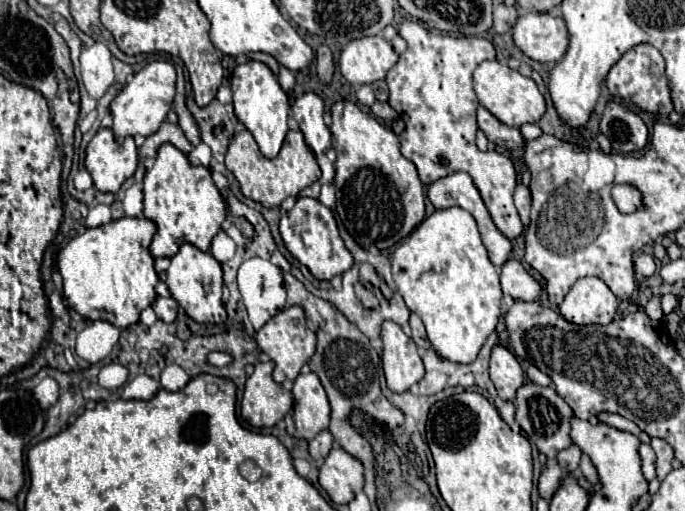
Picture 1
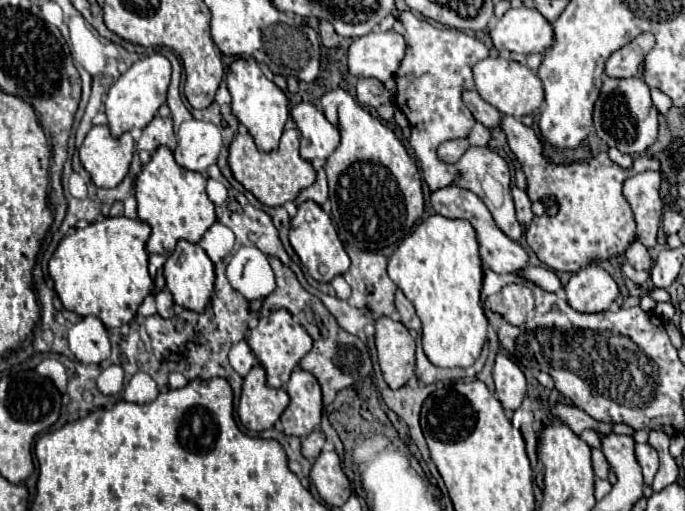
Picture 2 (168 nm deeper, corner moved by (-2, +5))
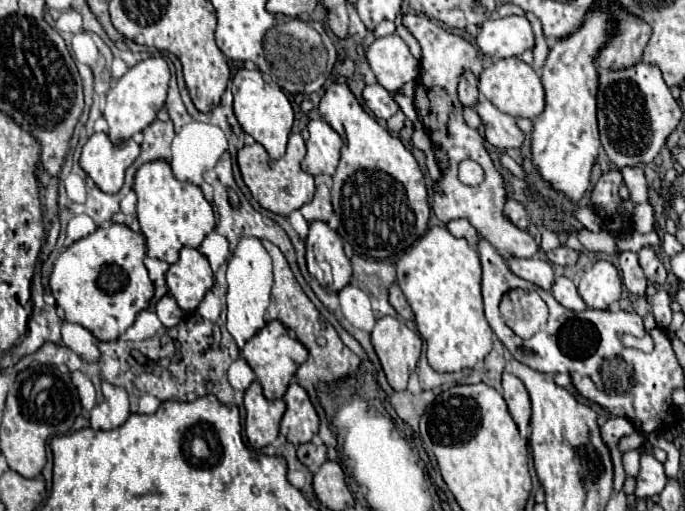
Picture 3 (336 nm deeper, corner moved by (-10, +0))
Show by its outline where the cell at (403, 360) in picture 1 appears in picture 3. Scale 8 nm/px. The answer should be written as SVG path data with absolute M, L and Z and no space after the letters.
M381 317L371 331L371 343L389 385L395 391L407 389L407 379L419 361L421 337L399 319Z

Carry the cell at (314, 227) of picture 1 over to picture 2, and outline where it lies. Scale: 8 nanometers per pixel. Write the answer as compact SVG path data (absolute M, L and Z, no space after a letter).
M313 200L303 202L297 208L297 214L291 218L291 230L289 230L289 242L293 246L293 250L297 252L297 256L301 258L301 263L305 270L317 280L317 282L328 283L337 276L337 274L345 274L351 266L351 260L333 228L333 222L329 218L329 214L323 212L323 208L319 204L315 204Z

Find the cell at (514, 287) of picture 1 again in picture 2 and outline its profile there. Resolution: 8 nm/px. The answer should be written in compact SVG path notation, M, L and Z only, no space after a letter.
M527 264L525 268L521 268L519 276L525 278L525 280L529 280L529 282L533 282L535 286L539 286L539 288L543 288L543 290L547 290L547 292L559 292L559 290L561 290L559 278L557 278L555 272L549 270L549 268Z

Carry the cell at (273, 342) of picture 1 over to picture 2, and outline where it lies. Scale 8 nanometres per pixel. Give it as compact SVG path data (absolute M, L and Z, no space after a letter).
M281 308L271 312L265 318L259 318L259 324L251 330L251 336L247 338L253 354L259 358L261 366L265 368L267 374L267 384L273 388L281 388L289 382L289 376L293 372L293 368L299 364L299 360L313 348L313 338L309 336L309 332L297 324L291 316L289 310Z

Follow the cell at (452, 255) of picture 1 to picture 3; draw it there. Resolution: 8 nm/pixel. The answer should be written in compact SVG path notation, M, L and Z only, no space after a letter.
M431 227L427 233L402 254L397 263L397 283L403 289L413 313L419 335L427 343L427 361L437 373L471 369L485 359L493 347L493 331L483 313L481 299L481 263L475 249L465 239L455 239L447 227Z

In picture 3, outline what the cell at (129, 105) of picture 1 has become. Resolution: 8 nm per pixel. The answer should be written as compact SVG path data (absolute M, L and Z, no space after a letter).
M149 57L133 65L121 79L117 79L105 97L103 117L109 125L109 139L113 143L127 141L135 133L143 131L151 121L155 121L157 111L163 107L163 99L167 97L169 83L169 67L161 57Z

